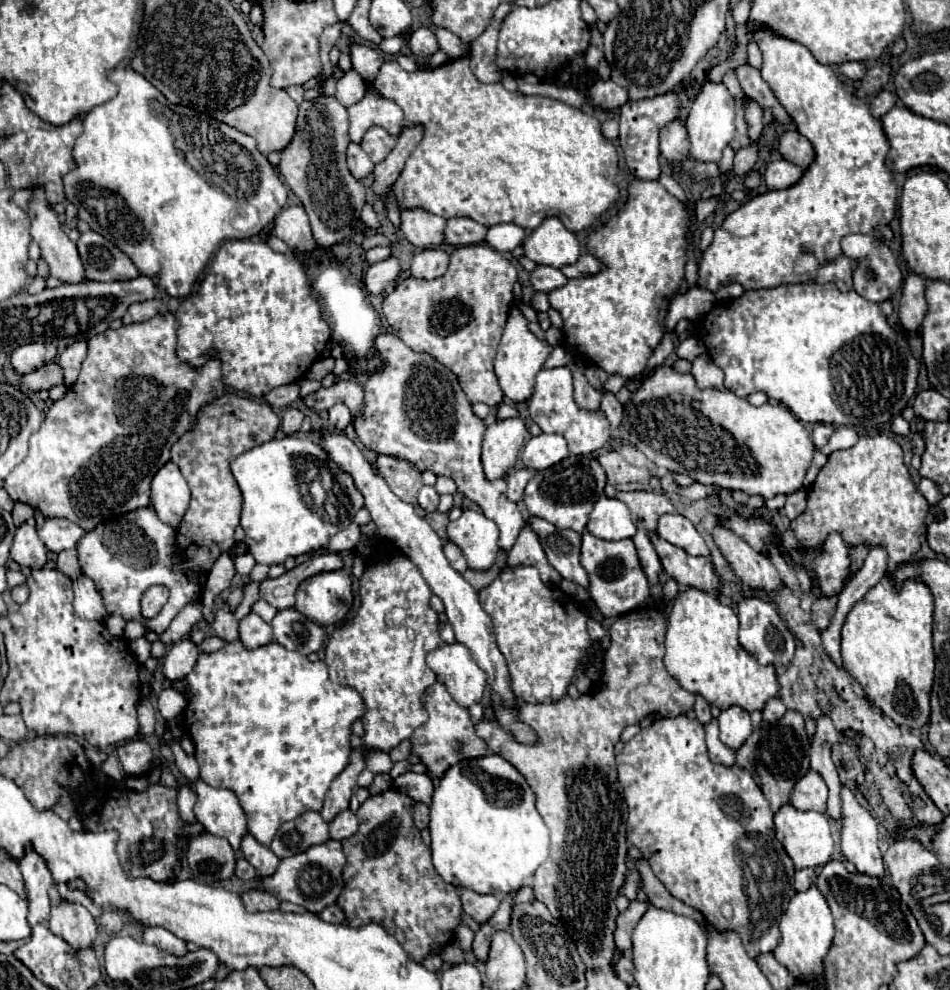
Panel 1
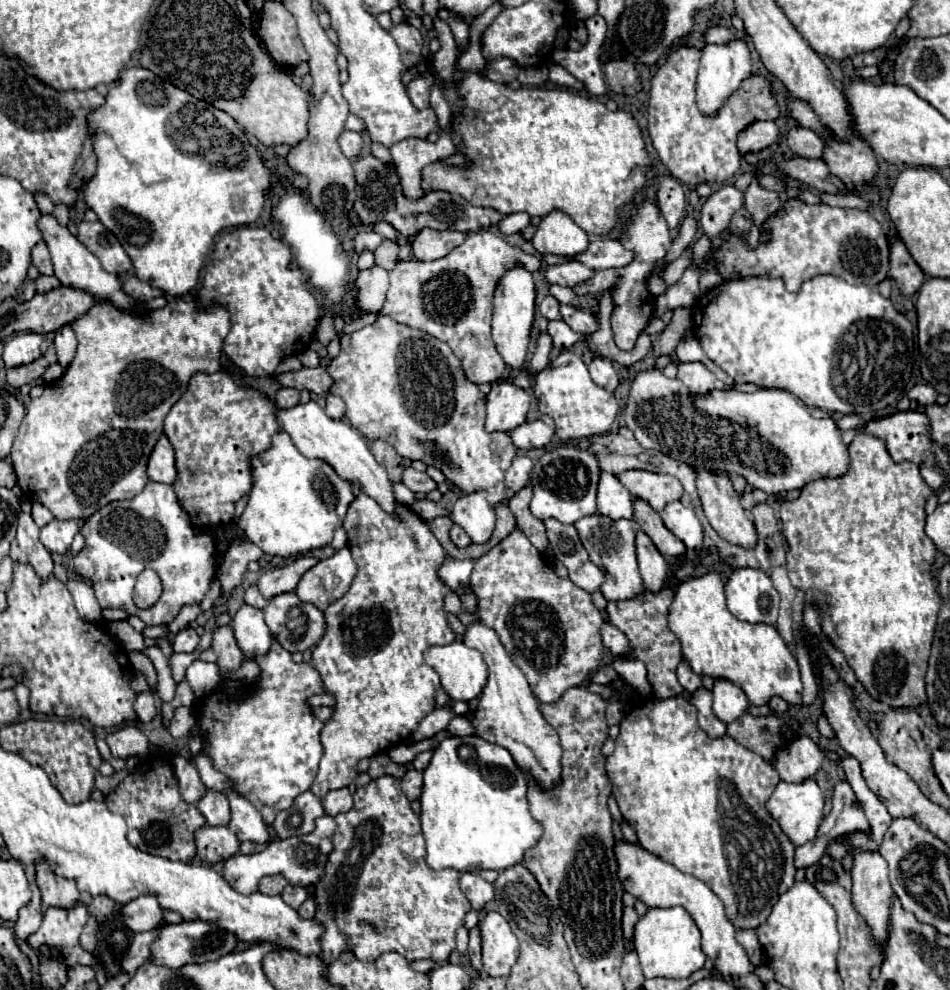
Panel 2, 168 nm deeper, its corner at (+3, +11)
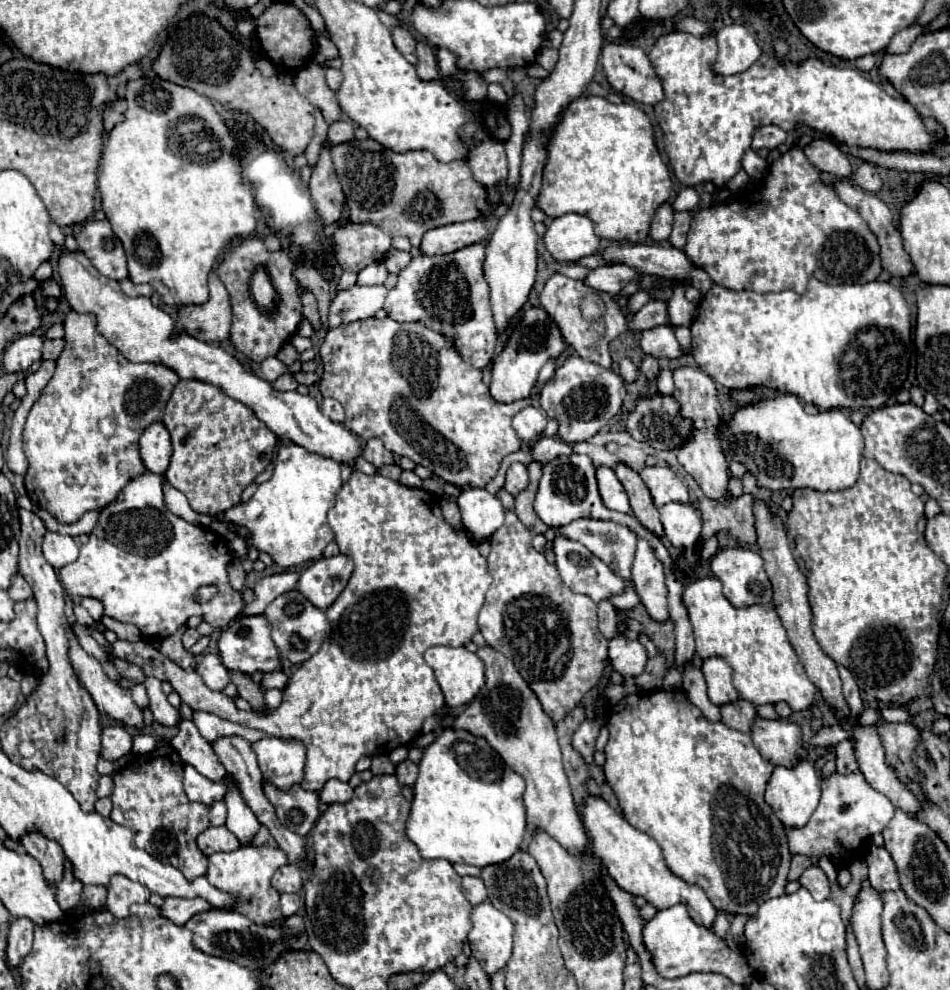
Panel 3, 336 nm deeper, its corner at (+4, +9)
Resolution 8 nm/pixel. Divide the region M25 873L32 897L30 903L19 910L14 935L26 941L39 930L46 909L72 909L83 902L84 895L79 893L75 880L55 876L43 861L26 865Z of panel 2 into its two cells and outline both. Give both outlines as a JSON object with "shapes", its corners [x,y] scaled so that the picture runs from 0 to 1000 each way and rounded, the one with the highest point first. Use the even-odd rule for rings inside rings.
{"shapes":[[[[45,870],[37,873],[36,876],[38,877],[38,893],[41,895],[46,919],[76,918],[77,915],[87,911],[88,904],[83,902],[79,889],[58,885],[58,882],[54,882]]],[[[27,874],[26,882],[32,893],[33,908],[32,912],[23,915],[19,922],[19,929],[16,932],[15,944],[28,949],[29,945],[41,939],[46,927],[46,917],[42,908],[41,895],[38,893],[38,877],[36,874]]]]}

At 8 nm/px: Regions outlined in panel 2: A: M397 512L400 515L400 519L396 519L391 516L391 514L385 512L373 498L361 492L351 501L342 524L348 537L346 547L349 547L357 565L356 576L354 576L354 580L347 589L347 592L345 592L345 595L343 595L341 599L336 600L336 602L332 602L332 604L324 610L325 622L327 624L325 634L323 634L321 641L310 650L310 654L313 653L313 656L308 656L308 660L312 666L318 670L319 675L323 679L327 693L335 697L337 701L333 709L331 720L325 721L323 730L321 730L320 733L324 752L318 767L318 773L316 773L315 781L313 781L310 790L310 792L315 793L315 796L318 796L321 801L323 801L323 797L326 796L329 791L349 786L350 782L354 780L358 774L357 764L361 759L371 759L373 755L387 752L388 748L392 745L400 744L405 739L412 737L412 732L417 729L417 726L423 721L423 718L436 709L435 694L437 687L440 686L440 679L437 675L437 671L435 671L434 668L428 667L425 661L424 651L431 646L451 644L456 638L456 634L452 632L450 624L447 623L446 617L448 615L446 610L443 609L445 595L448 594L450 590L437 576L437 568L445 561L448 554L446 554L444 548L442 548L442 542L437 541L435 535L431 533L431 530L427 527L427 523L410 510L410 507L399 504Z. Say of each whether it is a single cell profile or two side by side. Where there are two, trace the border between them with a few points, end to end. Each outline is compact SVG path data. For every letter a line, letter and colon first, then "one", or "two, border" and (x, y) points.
A: one

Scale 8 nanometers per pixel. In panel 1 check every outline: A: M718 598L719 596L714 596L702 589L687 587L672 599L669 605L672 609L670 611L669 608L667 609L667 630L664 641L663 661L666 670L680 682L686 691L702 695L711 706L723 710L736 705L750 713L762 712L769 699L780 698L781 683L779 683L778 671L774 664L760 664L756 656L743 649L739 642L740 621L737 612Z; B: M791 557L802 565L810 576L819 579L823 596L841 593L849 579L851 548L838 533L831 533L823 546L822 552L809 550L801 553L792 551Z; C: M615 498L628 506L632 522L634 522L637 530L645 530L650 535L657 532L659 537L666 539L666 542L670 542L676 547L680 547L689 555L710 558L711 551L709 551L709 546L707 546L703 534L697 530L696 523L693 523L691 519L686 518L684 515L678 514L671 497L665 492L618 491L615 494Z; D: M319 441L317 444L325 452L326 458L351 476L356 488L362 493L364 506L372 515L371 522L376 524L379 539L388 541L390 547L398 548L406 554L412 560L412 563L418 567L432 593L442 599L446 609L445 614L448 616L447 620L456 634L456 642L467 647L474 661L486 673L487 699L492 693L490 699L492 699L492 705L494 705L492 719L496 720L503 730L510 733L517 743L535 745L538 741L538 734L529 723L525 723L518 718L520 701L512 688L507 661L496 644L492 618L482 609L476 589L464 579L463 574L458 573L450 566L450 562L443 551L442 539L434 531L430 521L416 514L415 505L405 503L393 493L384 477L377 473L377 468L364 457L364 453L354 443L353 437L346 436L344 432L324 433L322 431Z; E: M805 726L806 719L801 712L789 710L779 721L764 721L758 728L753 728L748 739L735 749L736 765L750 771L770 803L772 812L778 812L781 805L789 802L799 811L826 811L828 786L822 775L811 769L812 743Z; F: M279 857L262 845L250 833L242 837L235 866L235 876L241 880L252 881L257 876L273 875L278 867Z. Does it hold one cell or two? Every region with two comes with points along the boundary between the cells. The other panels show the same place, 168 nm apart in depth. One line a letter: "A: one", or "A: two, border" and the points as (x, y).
A: one
B: one
C: two, border (676, 512), (664, 513), (657, 520), (656, 531)
D: one
E: two, border (810, 767), (790, 789), (789, 801)
F: two, border (238, 855), (242, 855), (249, 862), (257, 875)

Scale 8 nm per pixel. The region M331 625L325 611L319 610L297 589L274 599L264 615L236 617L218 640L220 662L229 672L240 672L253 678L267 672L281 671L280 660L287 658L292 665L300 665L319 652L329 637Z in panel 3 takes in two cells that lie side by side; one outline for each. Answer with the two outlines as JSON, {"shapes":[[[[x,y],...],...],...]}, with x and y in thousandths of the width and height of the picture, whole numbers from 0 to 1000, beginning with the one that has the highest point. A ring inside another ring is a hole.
{"shapes":[[[[313,595],[305,596],[284,608],[277,622],[284,627],[285,644],[288,652],[293,654],[294,663],[296,666],[305,667],[309,674],[328,665],[346,643],[348,631],[342,617],[336,616]]],[[[279,622],[248,623],[229,646],[232,669],[241,679],[253,679],[266,685],[281,679],[296,678],[293,654],[285,644],[286,633]]]]}

